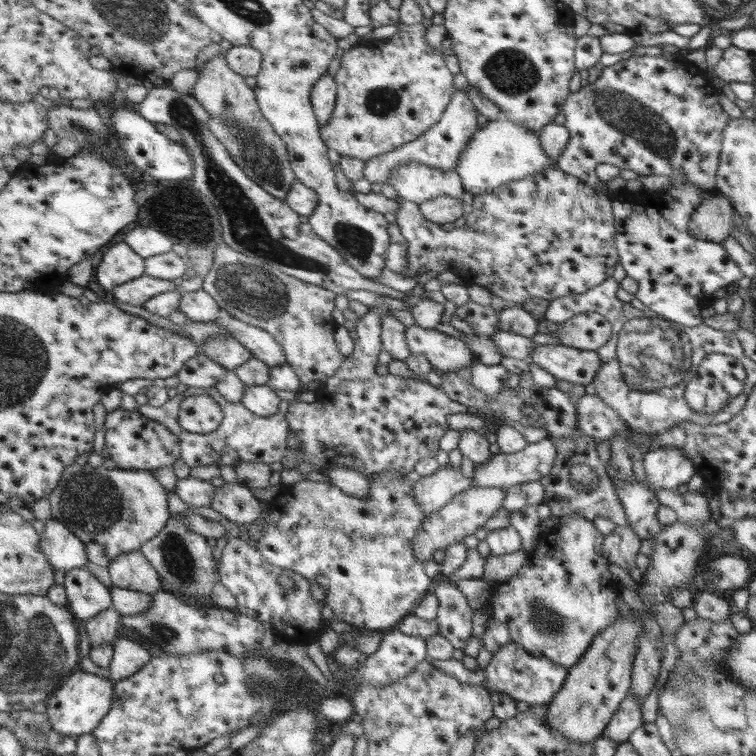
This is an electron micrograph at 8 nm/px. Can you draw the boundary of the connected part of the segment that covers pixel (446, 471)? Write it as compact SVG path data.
M449 463L442 466L436 475L422 477L414 486L416 498L423 506L427 519L434 512L446 508L458 494L463 494L464 490L472 486L472 481L464 478L461 469Z

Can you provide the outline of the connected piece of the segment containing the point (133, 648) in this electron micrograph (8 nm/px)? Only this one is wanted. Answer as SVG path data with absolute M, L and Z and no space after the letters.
M119 637L115 643L115 657L111 664L111 678L120 682L140 672L151 660L152 654L144 644L127 637Z

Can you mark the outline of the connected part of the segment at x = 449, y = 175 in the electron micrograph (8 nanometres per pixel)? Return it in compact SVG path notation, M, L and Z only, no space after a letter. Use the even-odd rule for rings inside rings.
M409 162L401 164L398 168L393 168L388 184L395 188L400 198L417 202L419 205L442 195L464 200L464 181L456 169L447 171L423 162Z

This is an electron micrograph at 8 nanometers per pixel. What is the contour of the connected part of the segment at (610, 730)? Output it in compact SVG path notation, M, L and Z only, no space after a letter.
M628 693L604 729L602 737L608 737L615 743L628 742L632 732L644 723L641 707L643 701L634 693Z

